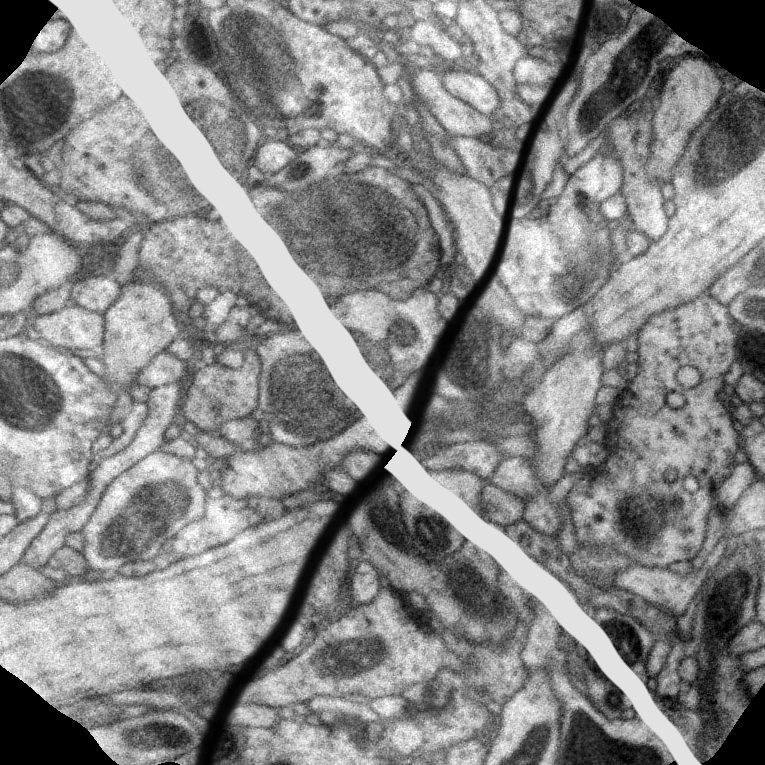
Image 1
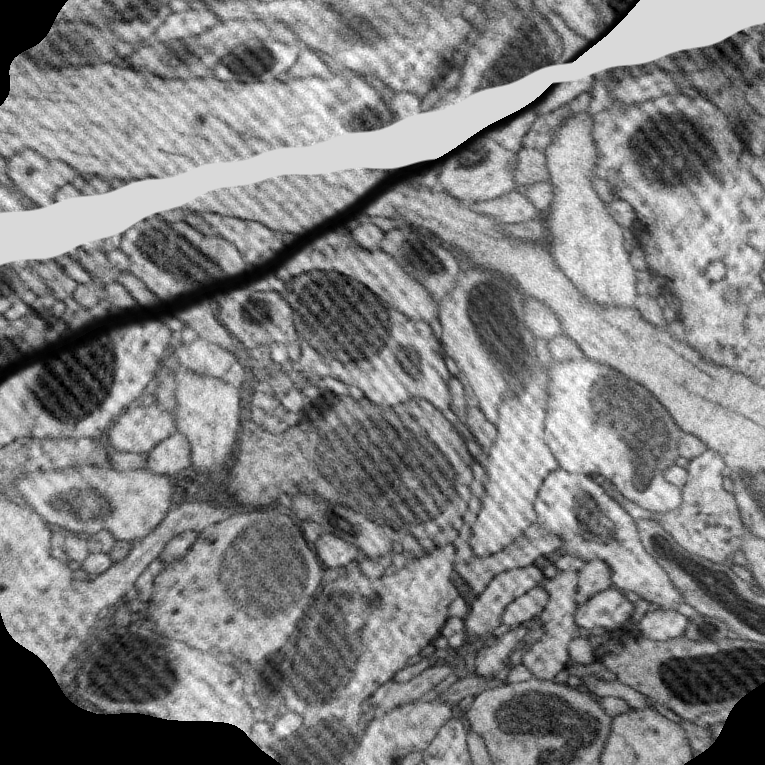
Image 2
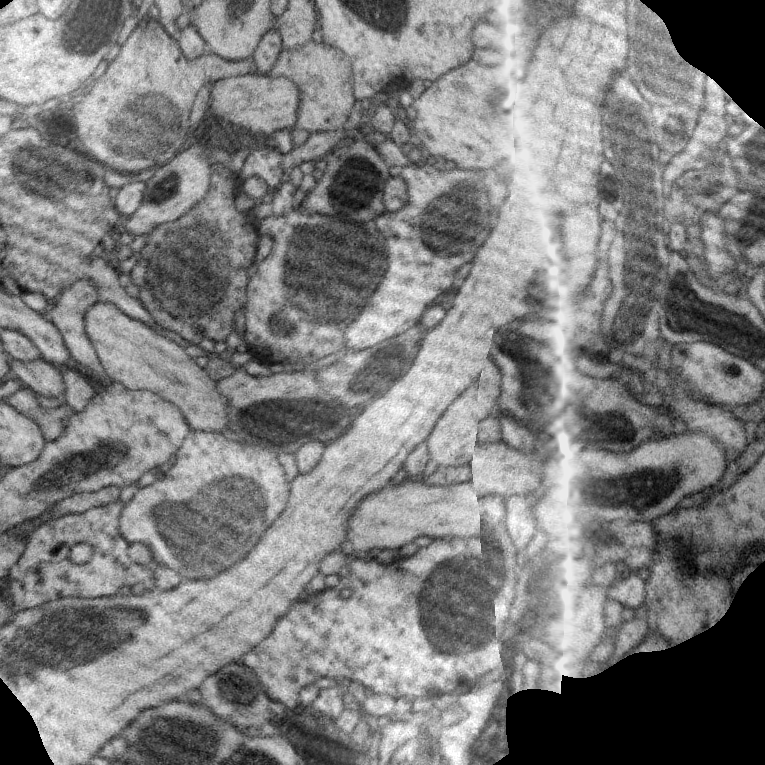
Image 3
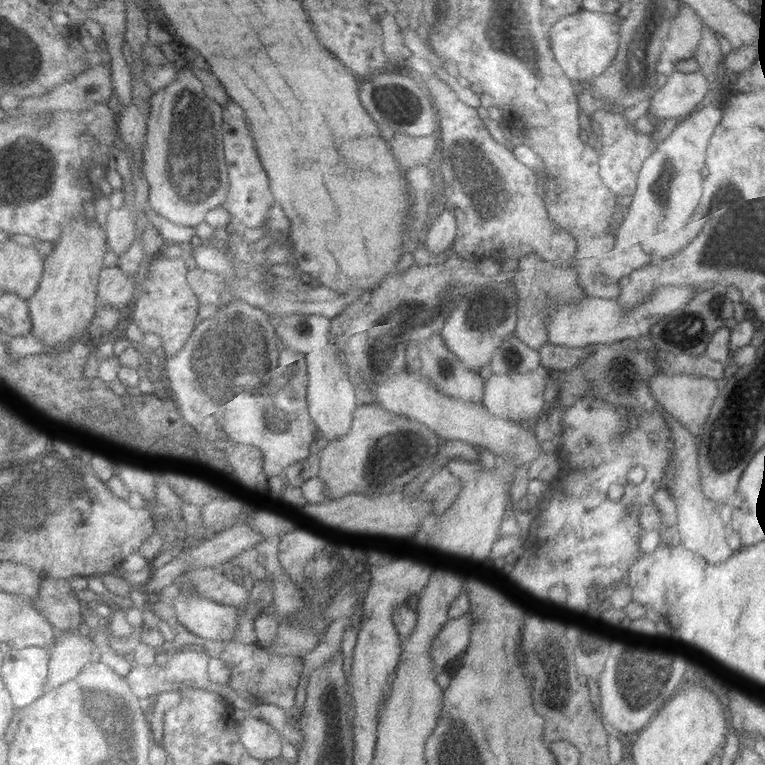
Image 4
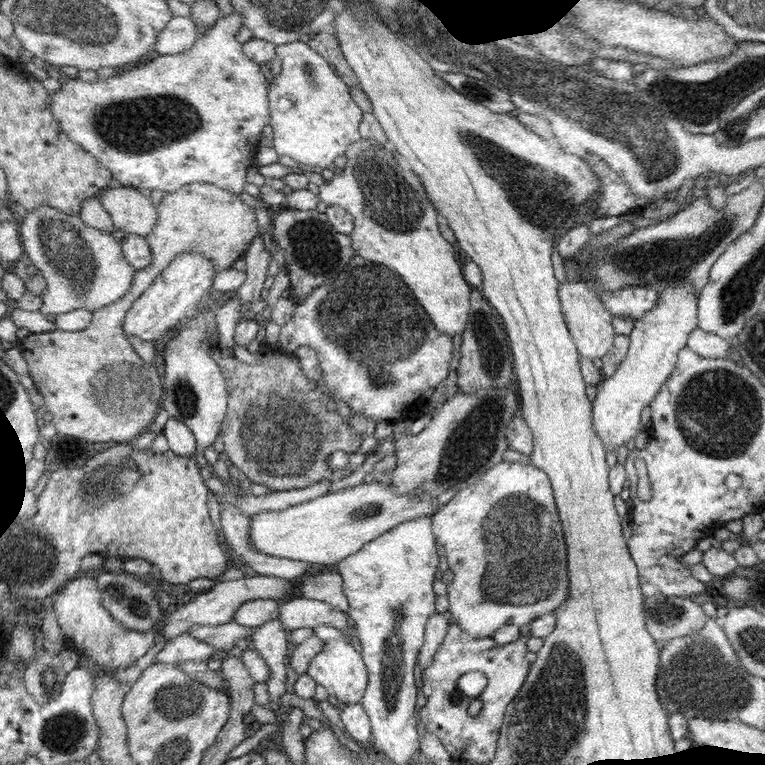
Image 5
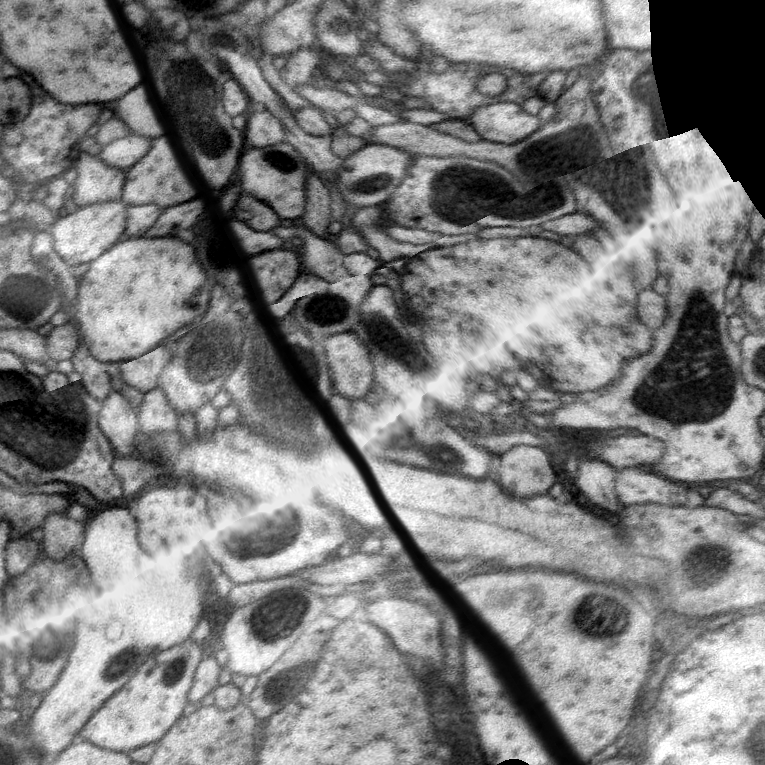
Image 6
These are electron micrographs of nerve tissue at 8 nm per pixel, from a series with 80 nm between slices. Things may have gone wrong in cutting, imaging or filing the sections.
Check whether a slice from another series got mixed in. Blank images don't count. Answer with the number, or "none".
6

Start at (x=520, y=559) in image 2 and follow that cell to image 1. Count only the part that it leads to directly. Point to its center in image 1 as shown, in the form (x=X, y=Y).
(x=487, y=163)

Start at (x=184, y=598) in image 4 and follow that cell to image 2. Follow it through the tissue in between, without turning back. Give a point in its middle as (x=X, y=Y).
(x=521, y=610)

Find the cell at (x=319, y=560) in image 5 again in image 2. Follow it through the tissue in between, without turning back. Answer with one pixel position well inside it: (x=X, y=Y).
(x=515, y=472)

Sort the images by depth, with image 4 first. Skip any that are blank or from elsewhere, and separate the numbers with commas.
4, 1, 2, 3, 5

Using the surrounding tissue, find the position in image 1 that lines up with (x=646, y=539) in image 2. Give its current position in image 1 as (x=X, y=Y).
(x=571, y=134)

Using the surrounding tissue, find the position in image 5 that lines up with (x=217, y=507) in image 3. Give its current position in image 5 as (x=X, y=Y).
(x=510, y=543)

